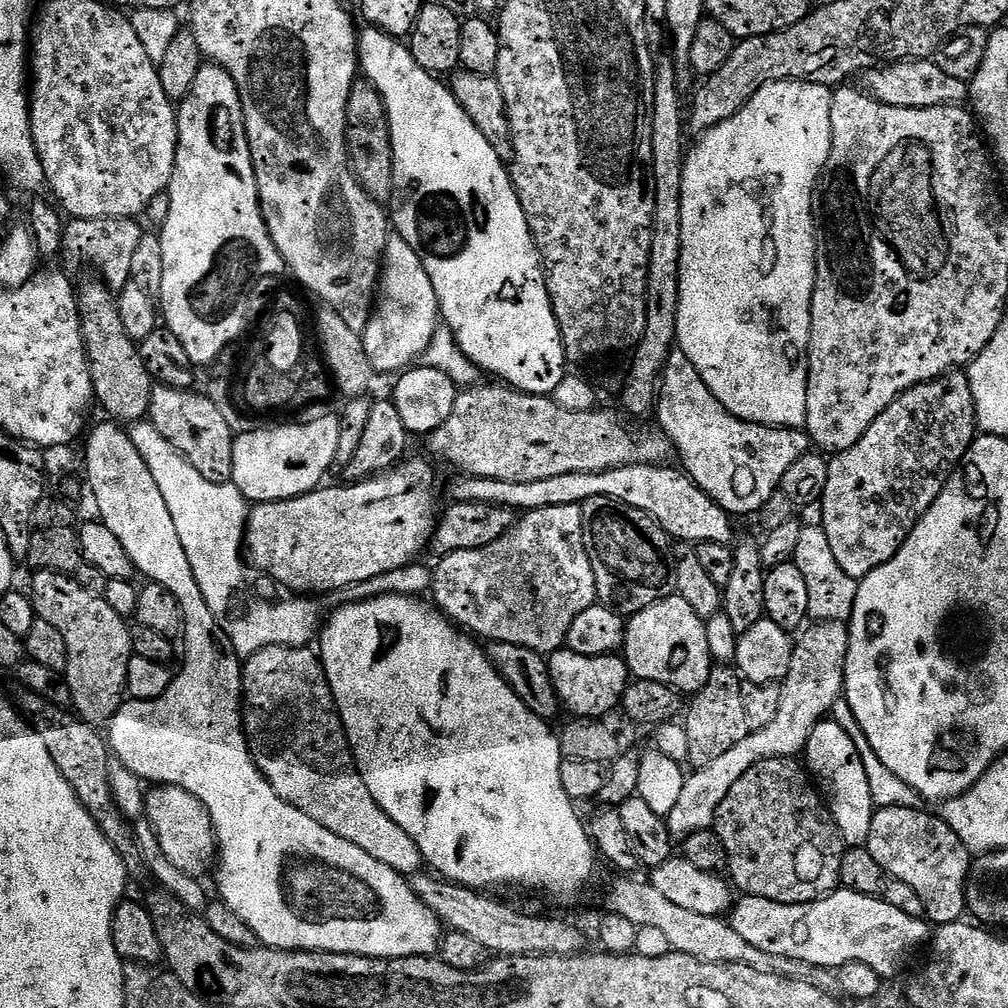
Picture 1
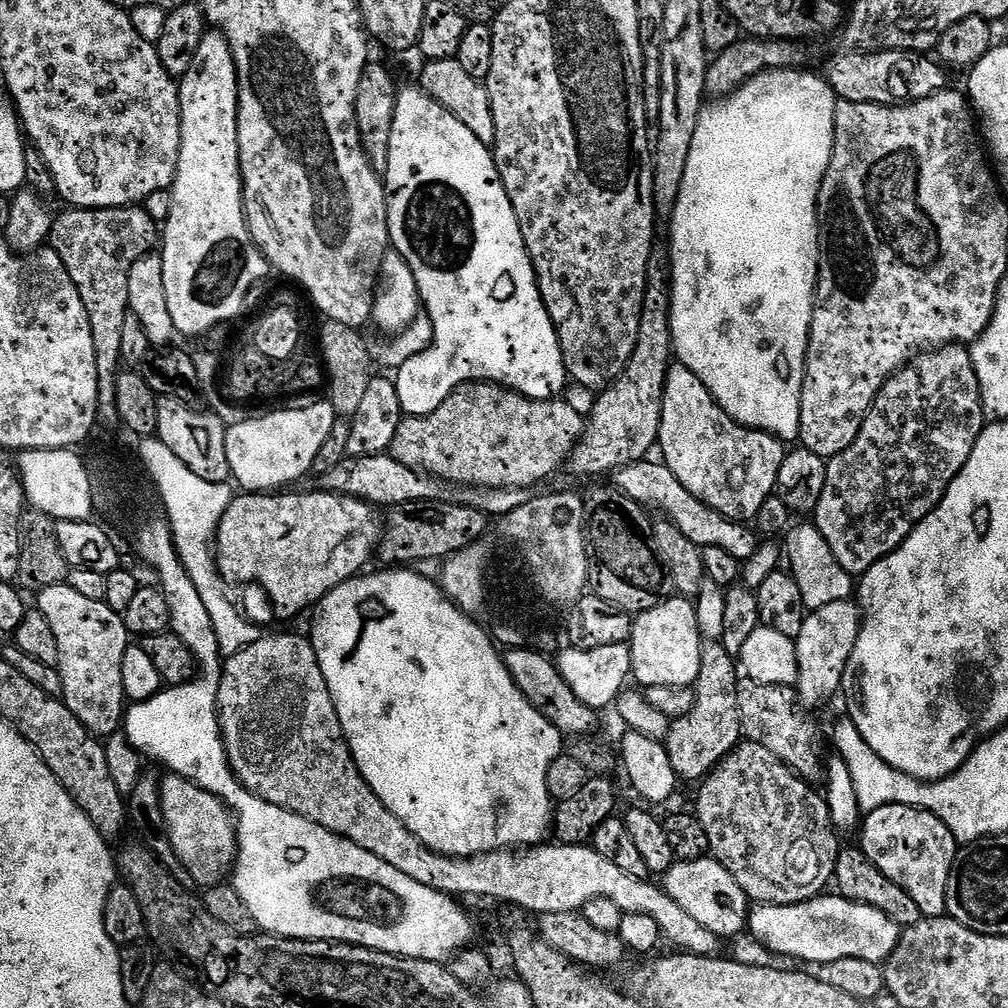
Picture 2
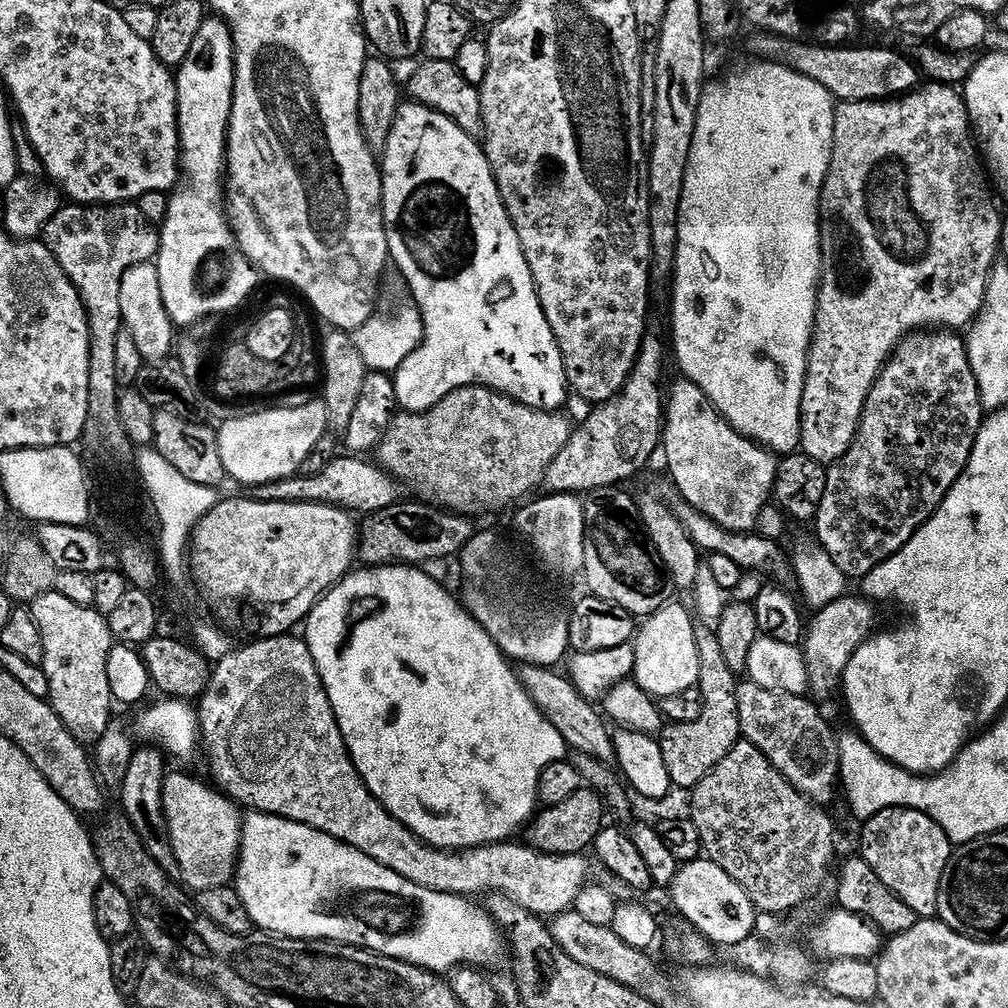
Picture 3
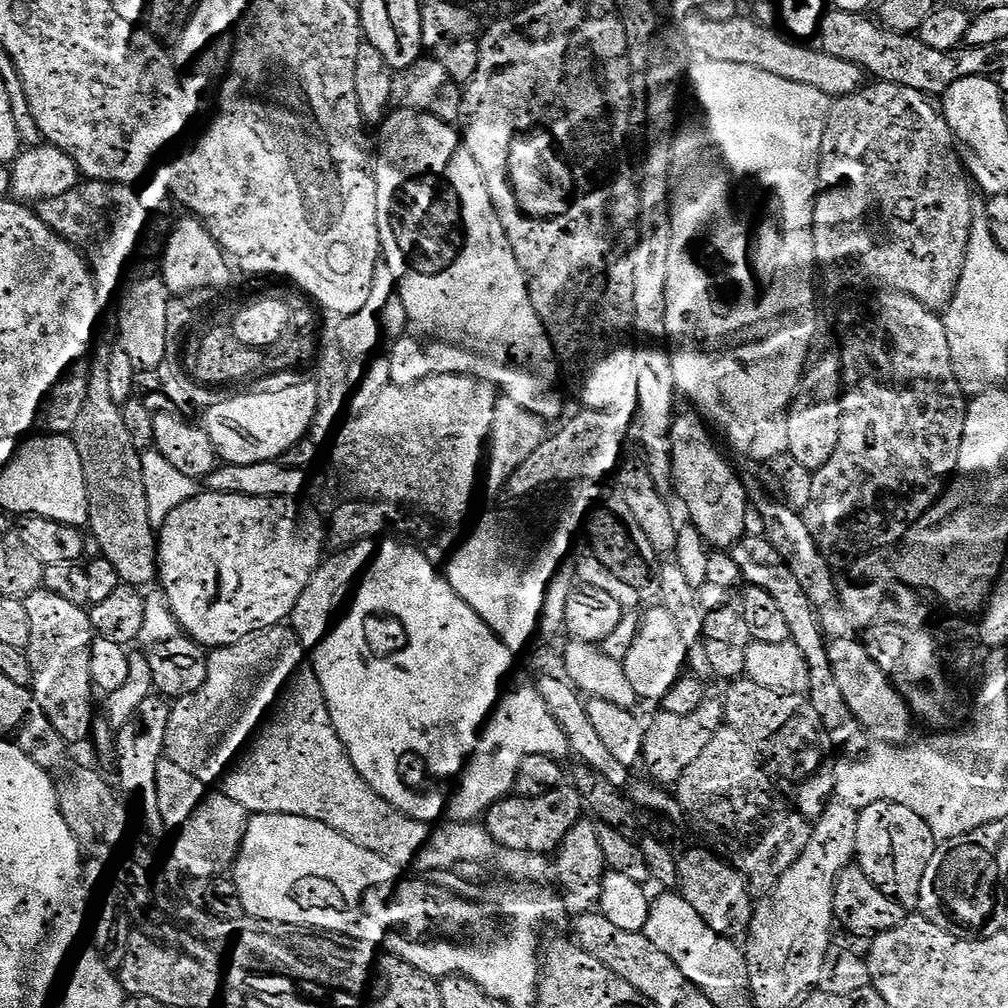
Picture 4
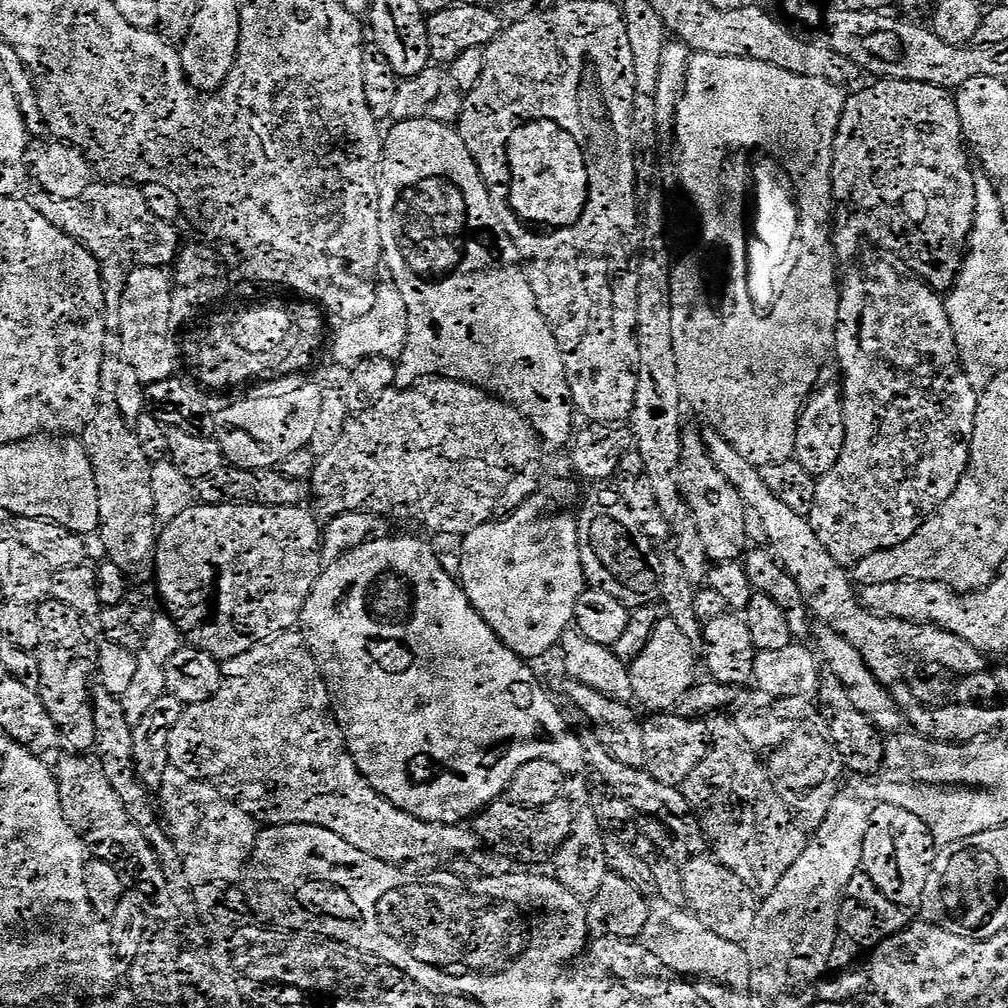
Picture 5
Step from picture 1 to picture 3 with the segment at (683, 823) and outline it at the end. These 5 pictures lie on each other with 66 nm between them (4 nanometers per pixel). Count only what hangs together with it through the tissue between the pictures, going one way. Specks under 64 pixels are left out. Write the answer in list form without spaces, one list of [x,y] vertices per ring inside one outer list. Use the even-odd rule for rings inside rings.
[[[849,594],[838,602],[830,602],[830,606],[819,609],[813,616],[816,617],[811,618],[802,641],[804,662],[808,667],[811,695],[828,696],[841,683],[850,658],[873,635],[876,612],[866,601]]]

